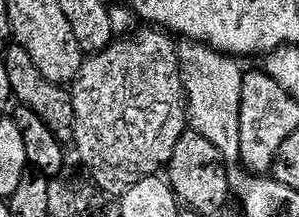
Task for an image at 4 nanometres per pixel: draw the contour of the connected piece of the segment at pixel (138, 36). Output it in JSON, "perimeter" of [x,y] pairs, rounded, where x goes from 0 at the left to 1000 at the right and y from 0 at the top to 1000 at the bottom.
{"perimeter":[[[462,129],[445,157],[395,171],[344,240],[301,249],[274,281],[258,373],[237,396],[251,498],[241,668],[258,673],[258,710],[298,779],[308,843],[355,899],[401,903],[465,848],[472,820],[522,806],[535,765],[562,770],[585,664],[625,613],[625,475],[592,217],[582,161],[548,134]]]}

